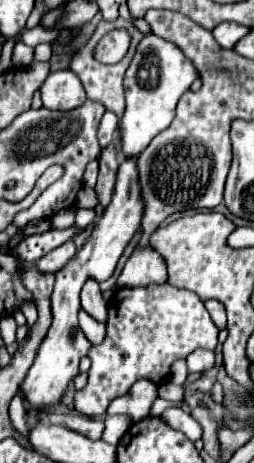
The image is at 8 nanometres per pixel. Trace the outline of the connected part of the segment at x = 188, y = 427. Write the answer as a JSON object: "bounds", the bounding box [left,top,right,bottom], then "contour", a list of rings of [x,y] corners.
{"bounds":[161,407,202,441],"contour":[[[171,407],[166,409],[161,415],[161,418],[166,421],[170,427],[182,431],[190,441],[196,441],[196,439],[200,439],[200,435],[202,435],[202,427],[200,427],[186,411],[182,411],[180,408]]]}

